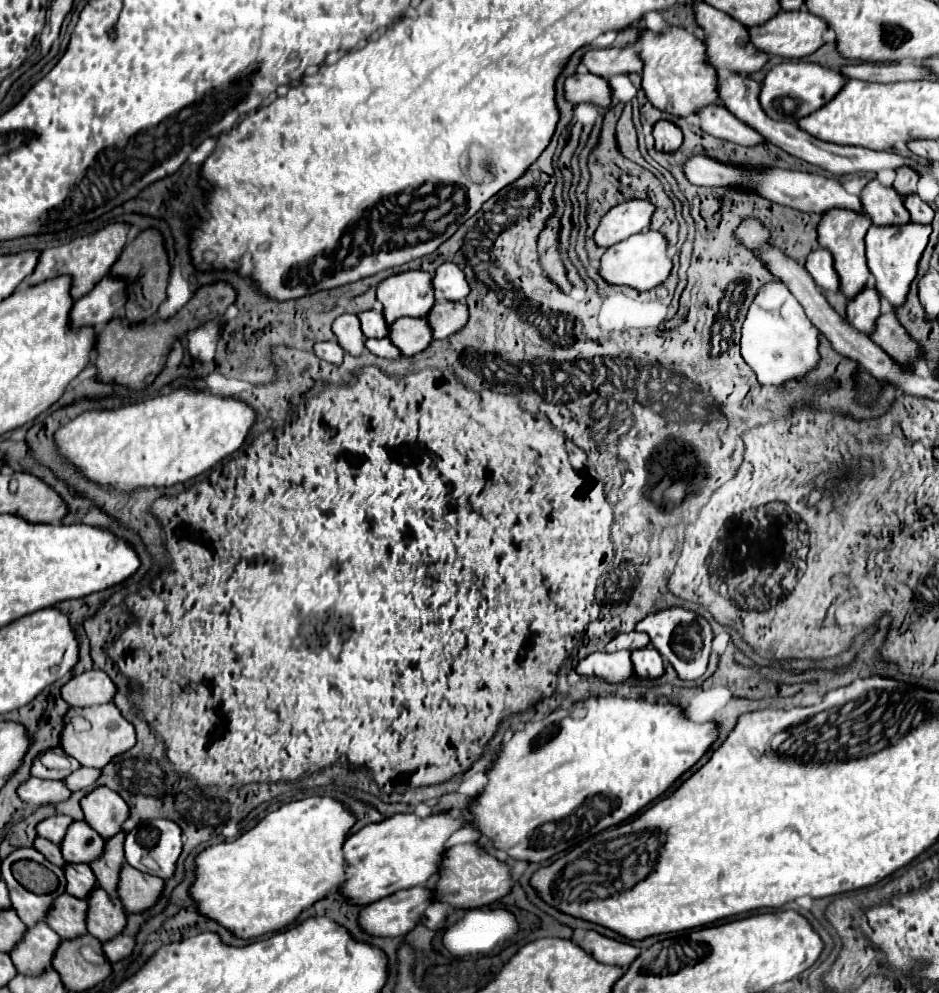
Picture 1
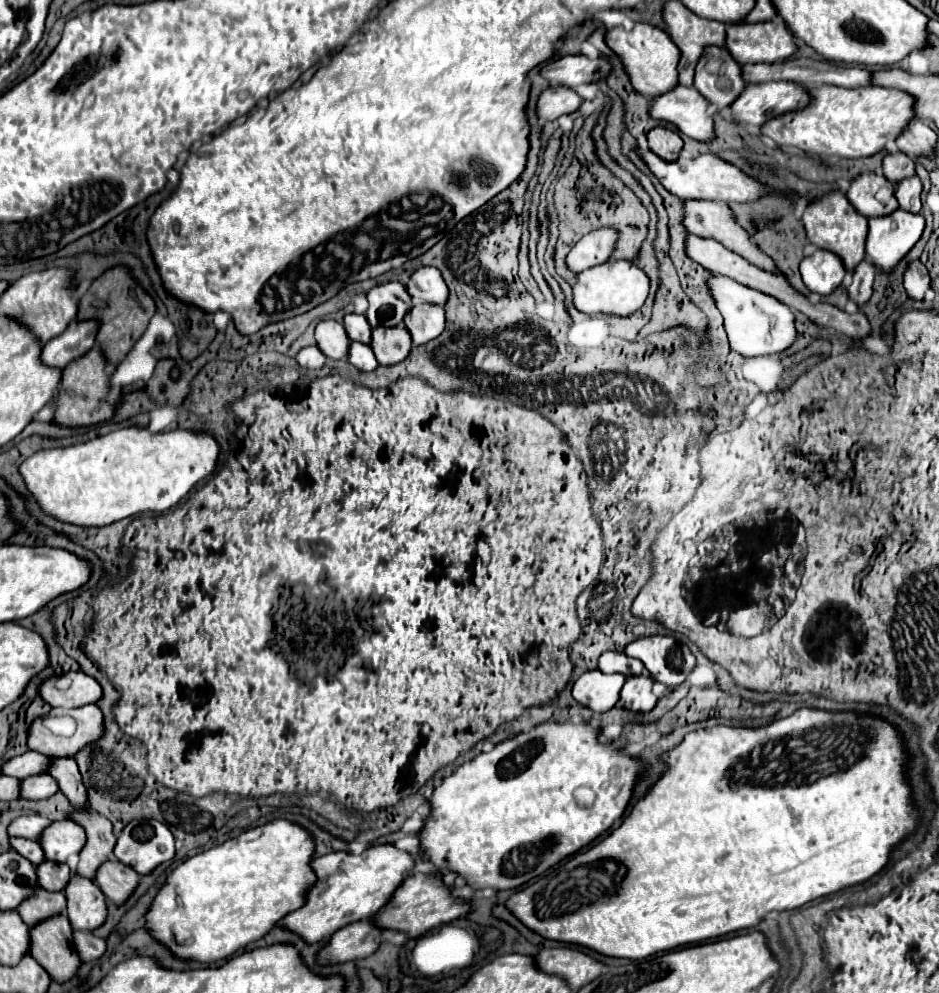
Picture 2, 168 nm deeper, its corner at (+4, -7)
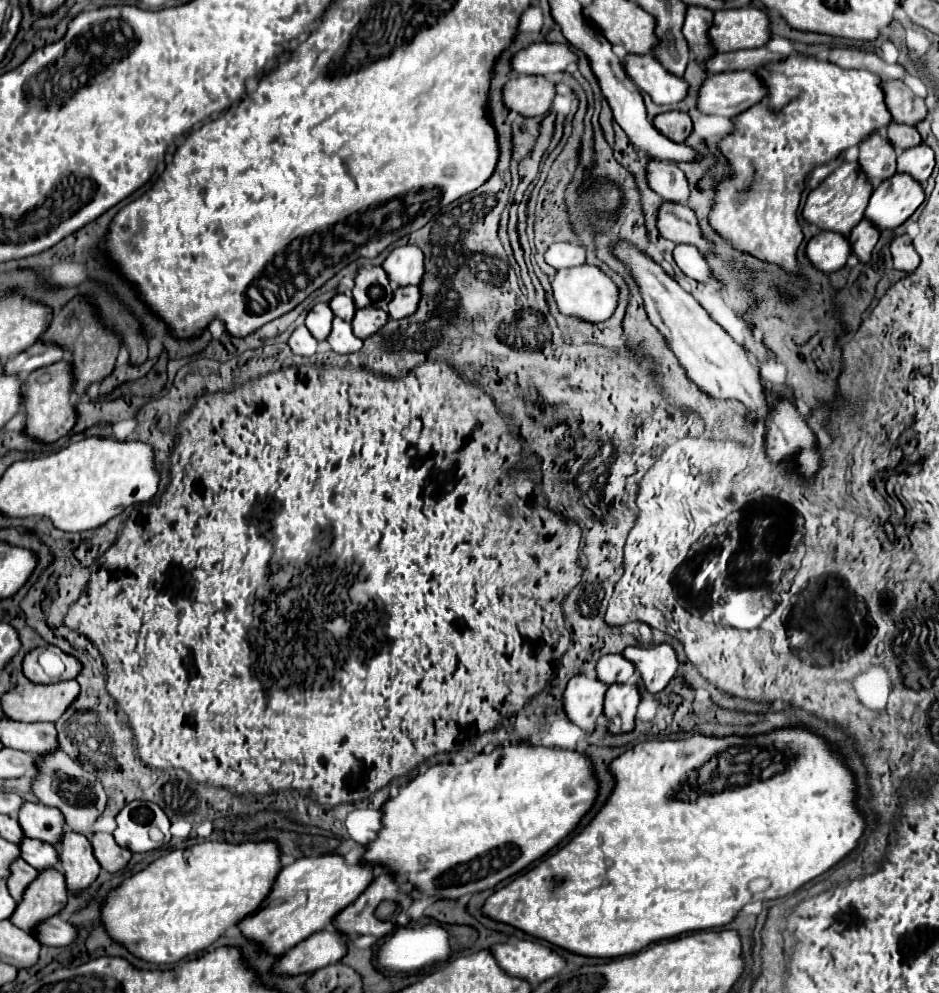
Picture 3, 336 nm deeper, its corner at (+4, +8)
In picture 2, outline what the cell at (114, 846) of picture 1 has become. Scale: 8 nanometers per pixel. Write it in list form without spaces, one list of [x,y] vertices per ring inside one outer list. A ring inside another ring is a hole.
[[[74,811],[74,821],[78,821],[86,829],[86,847],[80,851],[80,863],[76,873],[84,879],[94,879],[98,867],[108,861],[108,855],[114,851],[116,837],[112,833],[112,823],[98,815],[96,811]]]

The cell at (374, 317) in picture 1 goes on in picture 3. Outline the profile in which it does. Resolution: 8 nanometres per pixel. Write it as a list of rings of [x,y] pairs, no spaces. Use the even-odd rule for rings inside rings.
[[[336,294],[336,296],[328,302],[328,306],[332,308],[332,312],[334,312],[338,318],[342,318],[342,320],[346,320],[346,322],[350,322],[350,320],[354,318],[354,312],[356,312],[354,300],[350,300],[350,296],[346,296],[346,294]]]

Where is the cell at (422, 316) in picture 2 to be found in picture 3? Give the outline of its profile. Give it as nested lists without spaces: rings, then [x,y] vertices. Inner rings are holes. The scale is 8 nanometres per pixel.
[[[400,286],[394,290],[394,298],[388,304],[388,316],[394,320],[406,318],[416,312],[420,292],[416,286]]]

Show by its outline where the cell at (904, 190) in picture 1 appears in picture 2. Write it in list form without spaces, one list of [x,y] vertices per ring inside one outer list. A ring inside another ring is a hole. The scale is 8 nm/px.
[[[898,151],[894,155],[884,157],[884,177],[892,181],[894,187],[910,175],[914,175],[914,159],[910,155]]]

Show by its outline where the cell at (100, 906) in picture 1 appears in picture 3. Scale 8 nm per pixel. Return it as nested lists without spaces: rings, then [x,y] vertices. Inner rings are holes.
[[[64,832],[60,840],[60,866],[66,876],[68,890],[80,892],[88,888],[100,874],[100,864],[92,854],[92,844],[84,834]]]

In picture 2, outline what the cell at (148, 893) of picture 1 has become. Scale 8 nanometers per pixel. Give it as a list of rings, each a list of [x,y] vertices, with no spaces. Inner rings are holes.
[[[108,859],[98,869],[96,883],[114,905],[122,905],[138,887],[140,875],[130,867],[122,865],[118,859]]]

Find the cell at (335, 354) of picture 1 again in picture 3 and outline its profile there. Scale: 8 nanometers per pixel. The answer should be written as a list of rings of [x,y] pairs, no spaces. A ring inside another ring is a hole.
[[[298,326],[298,328],[292,332],[292,336],[288,338],[288,346],[290,346],[292,352],[298,354],[298,356],[312,356],[312,354],[316,352],[318,342],[316,342],[316,338],[308,332],[308,328]]]

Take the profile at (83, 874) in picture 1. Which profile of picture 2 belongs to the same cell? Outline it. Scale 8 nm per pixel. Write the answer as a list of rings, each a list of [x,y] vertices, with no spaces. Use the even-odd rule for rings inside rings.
[[[46,859],[46,863],[42,863],[42,867],[36,869],[38,871],[38,881],[42,883],[42,887],[46,891],[64,891],[66,885],[72,879],[72,871],[68,865],[60,865],[60,863],[50,863]]]

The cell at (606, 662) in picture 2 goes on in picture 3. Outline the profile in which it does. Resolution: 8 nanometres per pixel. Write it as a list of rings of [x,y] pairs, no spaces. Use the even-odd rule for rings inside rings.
[[[620,654],[602,656],[596,666],[596,678],[604,684],[624,684],[634,674],[634,666]]]

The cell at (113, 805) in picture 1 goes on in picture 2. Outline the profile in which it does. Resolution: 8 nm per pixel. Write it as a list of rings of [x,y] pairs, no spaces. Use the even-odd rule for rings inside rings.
[[[54,759],[54,771],[50,771],[50,775],[58,779],[62,793],[68,797],[72,807],[88,809],[88,791],[74,759]]]

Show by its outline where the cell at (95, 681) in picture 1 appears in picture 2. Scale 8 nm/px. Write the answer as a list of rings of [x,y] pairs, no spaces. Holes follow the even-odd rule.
[[[84,671],[68,673],[68,677],[72,679],[72,683],[66,689],[56,687],[54,679],[44,681],[44,685],[40,687],[40,695],[52,707],[76,709],[76,707],[84,707],[90,703],[98,703],[98,699],[102,699],[102,687],[96,683],[96,679],[92,679]]]

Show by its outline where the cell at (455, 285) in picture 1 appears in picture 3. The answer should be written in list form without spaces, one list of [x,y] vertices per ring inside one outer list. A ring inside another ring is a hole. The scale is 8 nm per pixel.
[[[400,246],[388,254],[388,258],[382,262],[382,268],[392,284],[418,286],[424,274],[424,254],[416,246]]]

